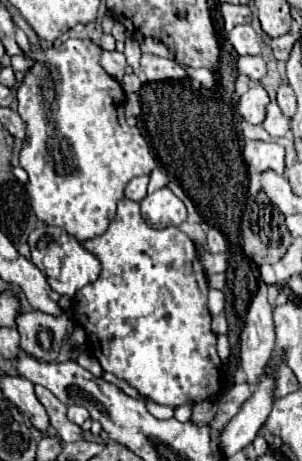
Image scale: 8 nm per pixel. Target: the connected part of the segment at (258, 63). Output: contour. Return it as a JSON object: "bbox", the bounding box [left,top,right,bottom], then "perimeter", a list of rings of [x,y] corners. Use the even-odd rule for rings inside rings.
{"bbox":[236,55,266,81],"perimeter":[[[260,55],[254,57],[238,57],[236,61],[236,69],[244,75],[248,75],[254,81],[260,81],[266,75],[266,63]]]}

